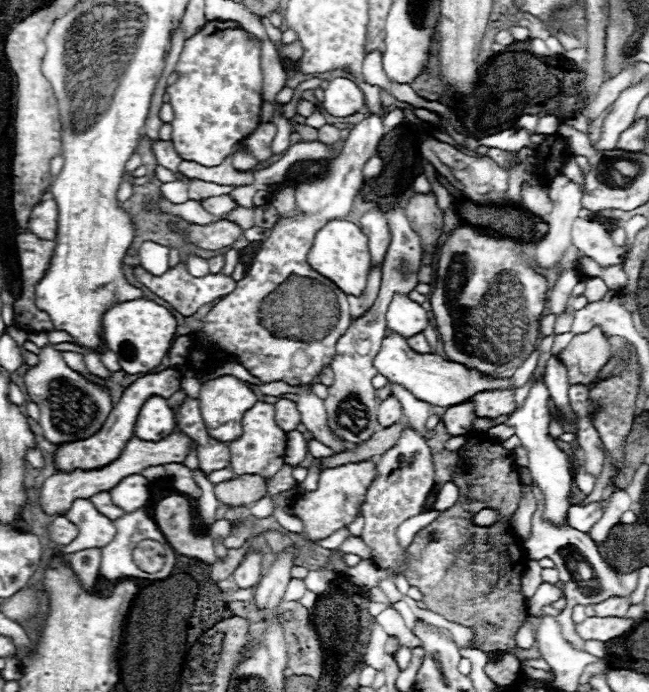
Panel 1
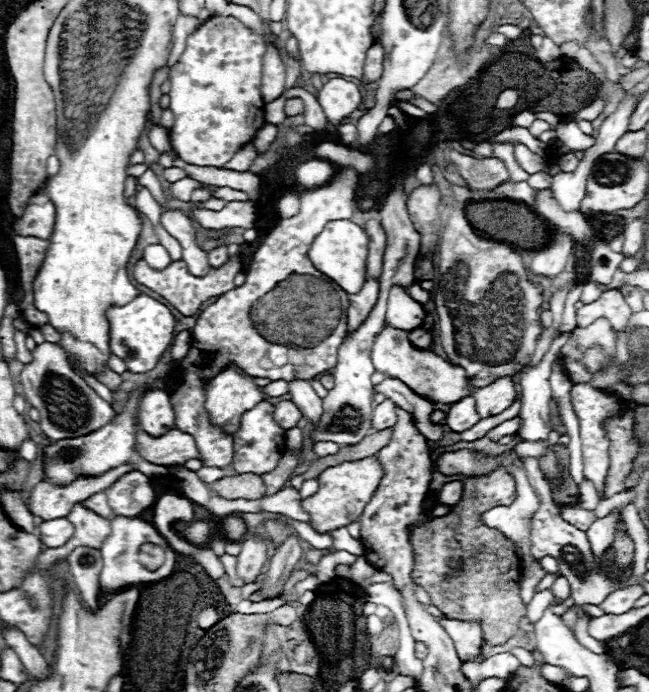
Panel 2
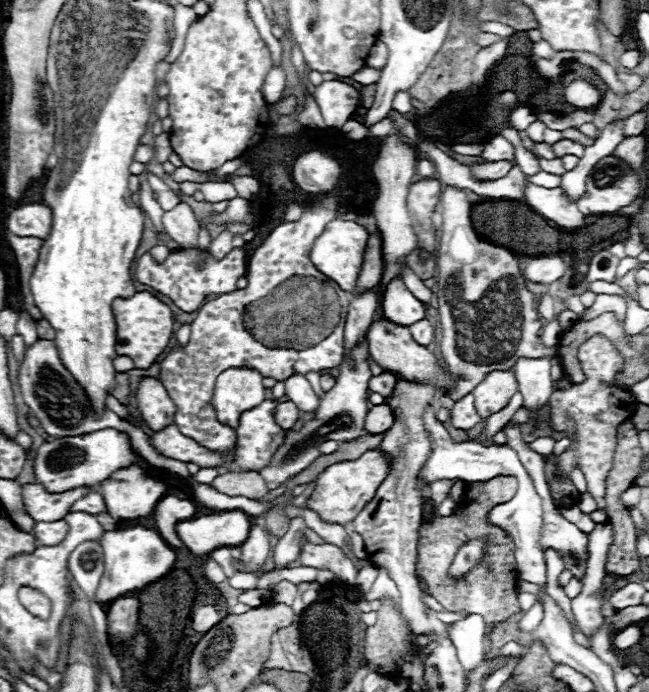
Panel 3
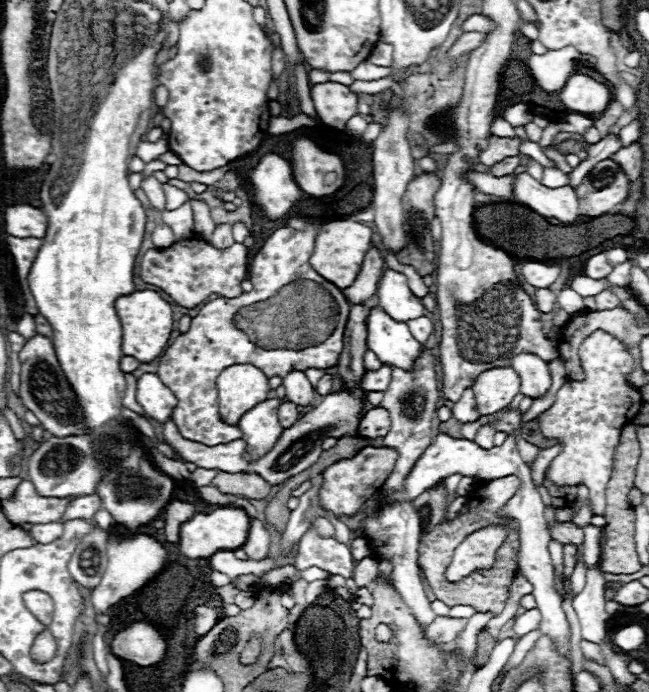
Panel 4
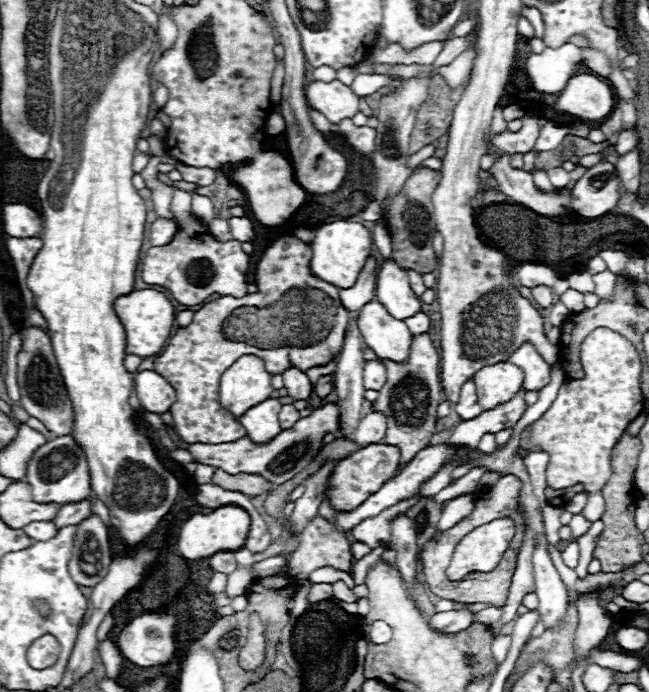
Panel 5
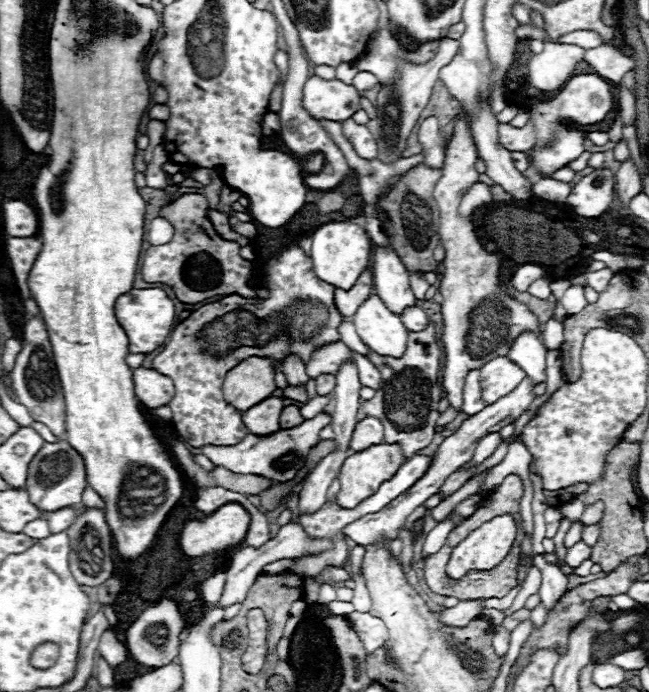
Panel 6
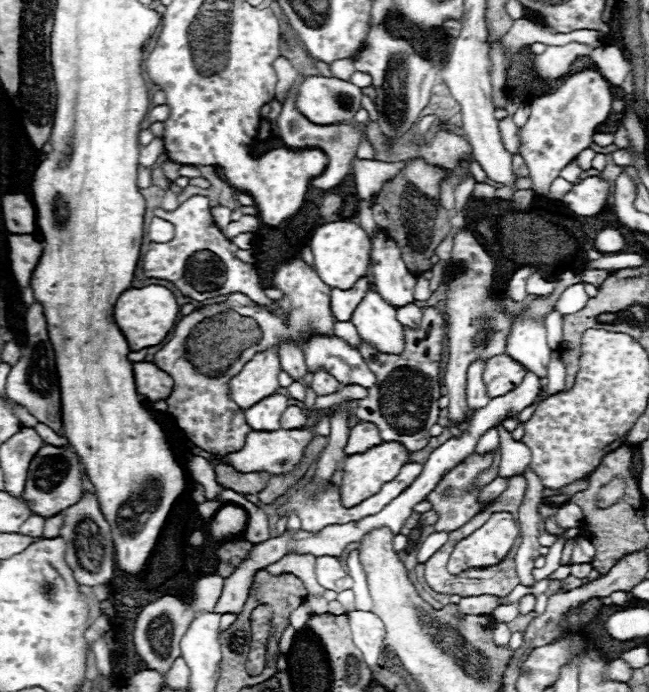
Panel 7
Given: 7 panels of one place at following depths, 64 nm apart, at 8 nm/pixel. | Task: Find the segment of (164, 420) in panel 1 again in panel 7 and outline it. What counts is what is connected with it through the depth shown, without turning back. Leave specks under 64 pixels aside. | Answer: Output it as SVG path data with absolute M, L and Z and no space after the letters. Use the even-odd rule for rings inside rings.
M138 362L134 364L134 380L136 390L140 396L144 396L148 402L166 400L172 392L172 376L158 370L152 362Z

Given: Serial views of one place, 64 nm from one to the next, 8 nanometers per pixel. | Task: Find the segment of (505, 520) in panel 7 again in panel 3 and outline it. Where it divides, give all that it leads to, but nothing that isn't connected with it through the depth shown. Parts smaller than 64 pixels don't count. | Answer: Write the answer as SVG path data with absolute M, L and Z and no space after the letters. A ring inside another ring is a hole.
M468 542L466 546L462 546L458 550L458 554L454 556L454 562L448 570L448 574L452 578L460 578L462 574L466 574L478 560L482 558L482 542Z

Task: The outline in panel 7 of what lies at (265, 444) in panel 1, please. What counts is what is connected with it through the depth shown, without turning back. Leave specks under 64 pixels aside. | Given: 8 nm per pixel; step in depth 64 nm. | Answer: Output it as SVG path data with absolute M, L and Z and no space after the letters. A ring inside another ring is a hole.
M270 394L258 404L244 410L246 422L252 430L266 430L272 432L274 428L280 428L280 416L288 408L288 398L282 394Z

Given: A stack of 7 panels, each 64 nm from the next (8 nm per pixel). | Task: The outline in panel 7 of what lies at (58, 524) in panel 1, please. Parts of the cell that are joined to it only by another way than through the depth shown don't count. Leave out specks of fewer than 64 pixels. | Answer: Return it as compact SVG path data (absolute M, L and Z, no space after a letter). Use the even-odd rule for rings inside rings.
M32 516L28 518L22 528L20 528L20 534L24 536L32 536L32 538L40 538L44 532L44 518L42 516Z

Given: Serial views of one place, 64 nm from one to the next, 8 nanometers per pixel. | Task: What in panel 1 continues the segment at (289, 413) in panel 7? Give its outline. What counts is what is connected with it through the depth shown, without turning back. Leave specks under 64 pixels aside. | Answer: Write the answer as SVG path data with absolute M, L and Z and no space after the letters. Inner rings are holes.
M280 398L276 404L276 424L284 430L284 432L292 432L296 430L296 426L300 424L300 412L296 408L296 404L292 400Z

